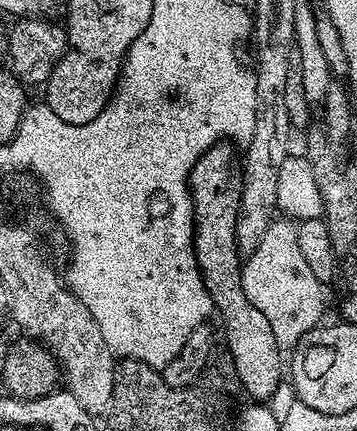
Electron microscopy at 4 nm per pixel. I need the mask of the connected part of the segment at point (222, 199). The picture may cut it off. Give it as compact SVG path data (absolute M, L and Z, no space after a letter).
M222 142L209 148L201 156L199 162L189 171L189 193L193 199L193 222L195 225L195 251L197 267L201 269L201 277L205 288L213 299L213 307L221 312L221 324L225 327L225 340L229 343L227 354L235 362L235 370L239 374L239 382L244 395L253 402L269 402L281 384L281 356L283 350L279 342L275 342L275 333L267 322L266 316L247 298L241 285L243 257L237 251L237 215L241 210L241 174L243 171L239 152L234 145Z

